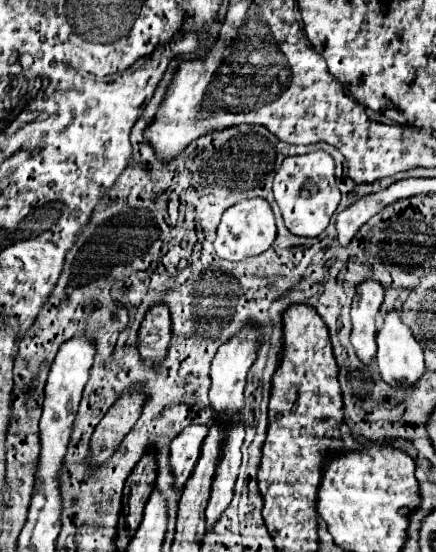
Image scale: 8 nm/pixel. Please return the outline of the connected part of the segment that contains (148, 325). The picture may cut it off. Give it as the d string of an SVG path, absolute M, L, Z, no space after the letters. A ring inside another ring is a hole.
M158 302L148 308L144 322L138 330L138 350L142 360L150 360L154 366L164 362L164 354L168 354L168 346L172 340L172 318L168 308Z

